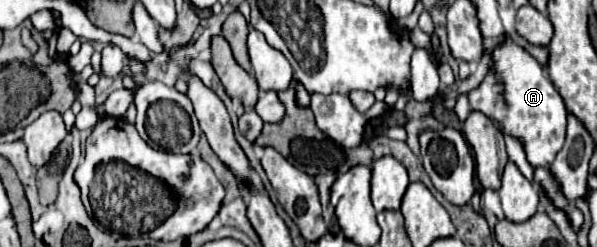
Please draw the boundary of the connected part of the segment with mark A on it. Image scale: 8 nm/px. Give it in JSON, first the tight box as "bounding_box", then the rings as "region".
{"bounding_box":[469,33,567,167],"region":[[[509,33],[503,43],[495,47],[493,67],[483,83],[469,93],[469,103],[471,109],[485,113],[503,127],[507,135],[515,137],[523,145],[527,161],[533,167],[549,167],[565,143],[567,109],[563,97],[549,81],[543,65]]]}

